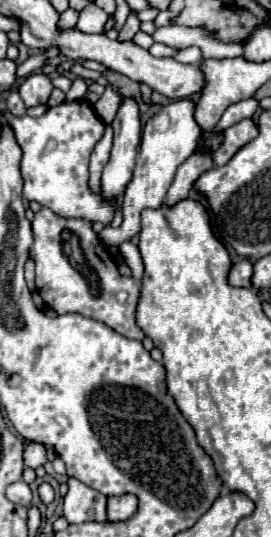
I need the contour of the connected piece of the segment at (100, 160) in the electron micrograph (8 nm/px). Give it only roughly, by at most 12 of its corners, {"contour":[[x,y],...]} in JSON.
{"contour":[[106,126],[90,160],[92,190],[100,188],[102,168],[110,158],[112,126]]}

